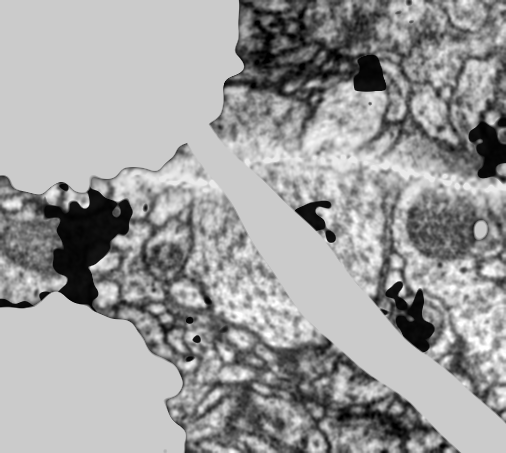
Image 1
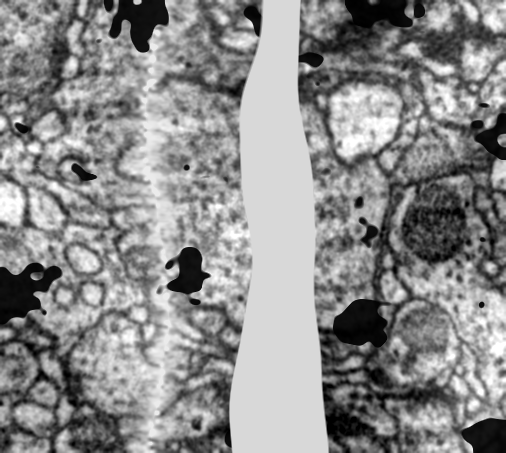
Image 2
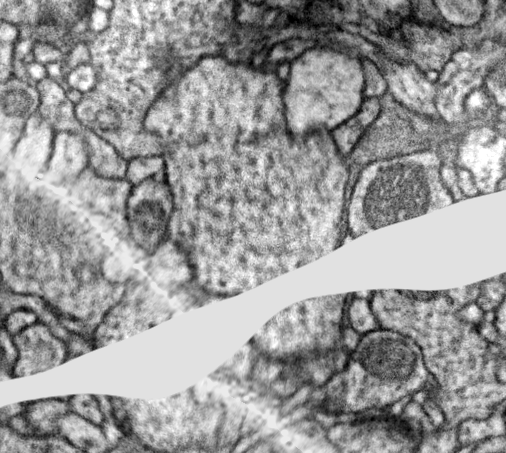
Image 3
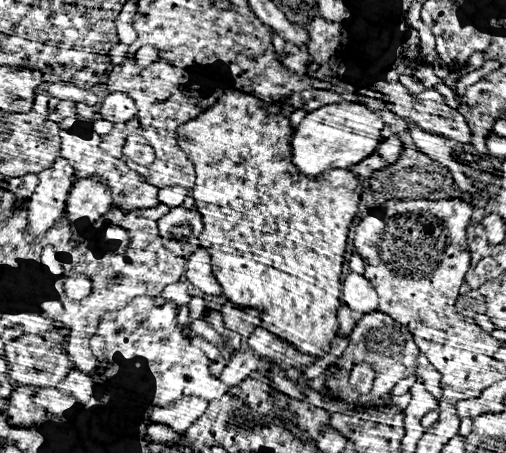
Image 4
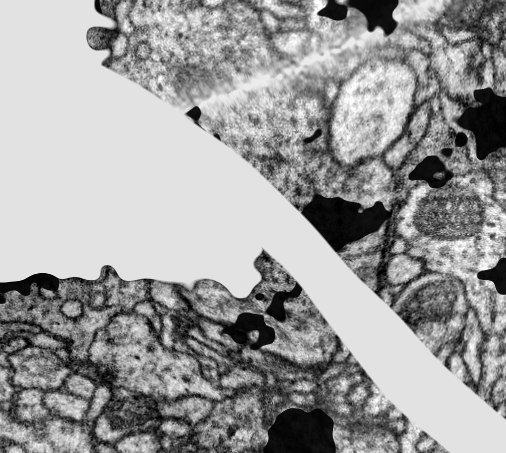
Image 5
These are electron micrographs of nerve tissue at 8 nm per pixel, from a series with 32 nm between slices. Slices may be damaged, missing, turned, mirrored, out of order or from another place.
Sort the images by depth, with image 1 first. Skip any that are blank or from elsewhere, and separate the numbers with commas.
1, 3, 2, 5, 4

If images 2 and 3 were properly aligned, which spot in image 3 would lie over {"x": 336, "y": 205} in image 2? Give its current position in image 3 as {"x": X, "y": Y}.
{"x": 286, "y": 187}

